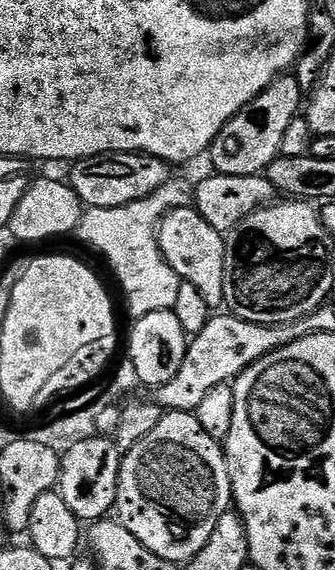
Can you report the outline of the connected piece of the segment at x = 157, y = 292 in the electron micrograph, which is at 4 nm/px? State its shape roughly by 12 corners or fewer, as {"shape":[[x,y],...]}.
{"shape":[[174,176],[152,196],[89,208],[76,238],[106,257],[131,319],[174,309],[182,279],[158,247],[194,192]]}

